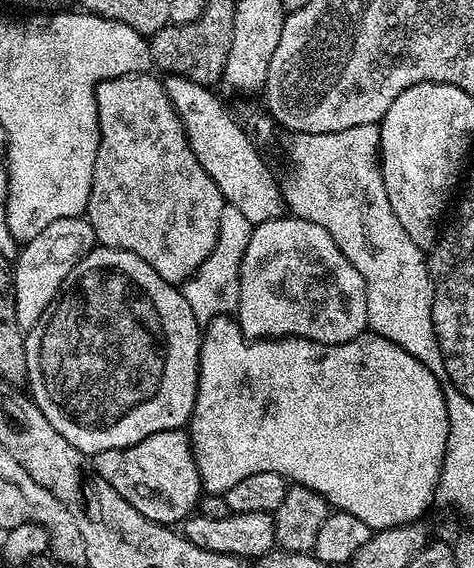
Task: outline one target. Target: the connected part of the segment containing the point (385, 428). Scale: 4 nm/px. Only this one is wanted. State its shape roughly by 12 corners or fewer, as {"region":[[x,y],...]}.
{"region":[[203,329],[204,492],[275,471],[370,531],[420,522],[441,382],[372,331]]}

